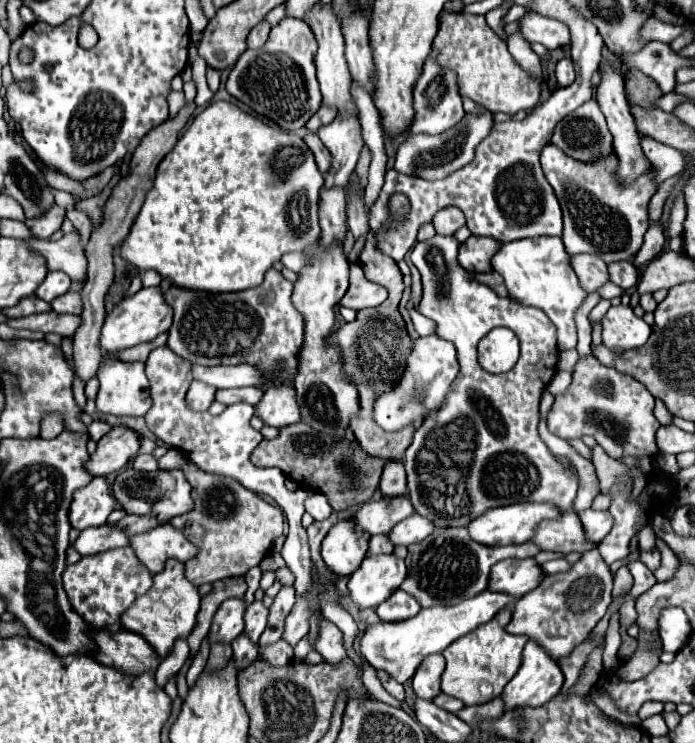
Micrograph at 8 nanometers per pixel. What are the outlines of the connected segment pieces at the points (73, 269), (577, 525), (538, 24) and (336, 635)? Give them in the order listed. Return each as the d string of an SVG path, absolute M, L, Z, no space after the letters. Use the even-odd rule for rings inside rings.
M78 231L64 235L60 241L28 239L28 245L46 257L50 271L64 271L72 281L86 281L86 255Z
M562 513L560 519L556 521L540 523L532 541L538 543L540 549L544 551L560 551L560 553L570 551L584 553L598 547L598 543L586 539L584 527L576 513Z
M526 13L520 19L522 27L520 33L524 35L524 39L528 39L530 43L540 43L544 45L548 51L556 51L556 49L566 49L570 45L570 31L564 23L550 19L550 17L542 17L538 13Z
M324 617L320 619L318 639L316 639L314 647L332 665L340 663L346 657L346 651L344 651L344 645L342 645L342 631Z

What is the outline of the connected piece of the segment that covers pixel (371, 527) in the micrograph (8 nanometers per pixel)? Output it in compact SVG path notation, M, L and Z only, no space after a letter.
M408 495L380 497L378 501L364 503L354 515L354 521L360 531L368 531L370 535L376 535L376 533L390 533L396 523L410 517L412 513L414 507Z

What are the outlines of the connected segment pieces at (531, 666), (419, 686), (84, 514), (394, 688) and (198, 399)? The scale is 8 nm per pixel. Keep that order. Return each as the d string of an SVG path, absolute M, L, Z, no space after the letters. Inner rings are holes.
M528 641L526 647L524 647L524 653L522 653L522 665L520 665L518 673L504 687L504 691L500 695L502 701L504 701L504 711L512 711L512 709L518 709L518 707L540 707L560 693L562 683L564 683L564 675L558 667L558 663L552 661L542 651L542 647L538 647L534 641Z
M428 655L416 675L414 675L414 693L420 699L434 699L436 695L440 695L440 675L444 671L444 657L442 655Z
M94 477L86 487L74 491L74 497L68 509L70 525L78 531L84 531L88 527L98 527L106 523L114 505L116 505L116 499L110 487L106 485L106 479Z
M376 669L376 675L378 675L378 679L382 681L382 687L384 687L392 697L404 701L404 687L402 687L398 681L390 679L390 675L386 675L386 671L380 671L380 669Z
M192 381L186 401L194 411L206 411L214 403L214 395L216 395L216 387L206 385L202 381Z

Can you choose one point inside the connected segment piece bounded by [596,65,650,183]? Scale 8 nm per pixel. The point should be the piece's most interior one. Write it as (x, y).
(610, 95)

